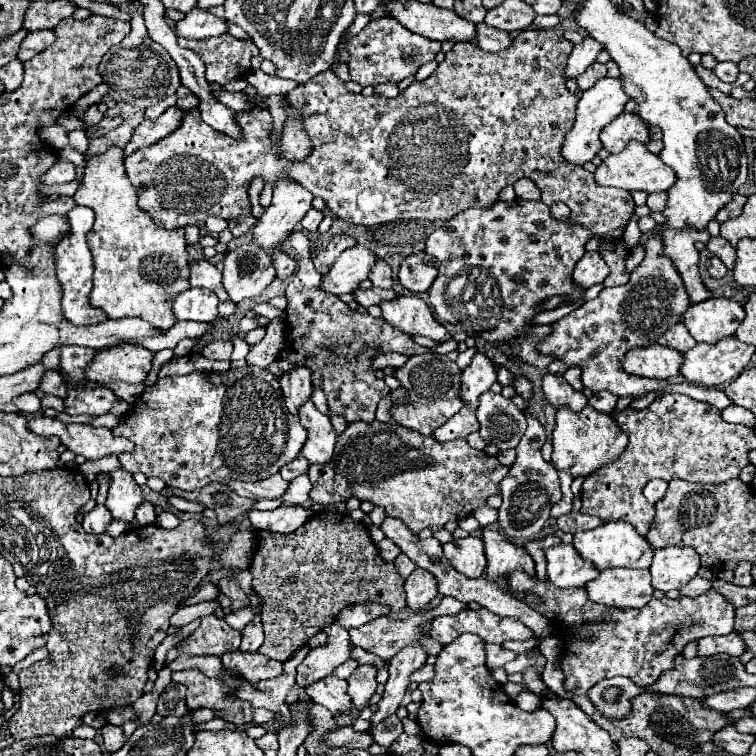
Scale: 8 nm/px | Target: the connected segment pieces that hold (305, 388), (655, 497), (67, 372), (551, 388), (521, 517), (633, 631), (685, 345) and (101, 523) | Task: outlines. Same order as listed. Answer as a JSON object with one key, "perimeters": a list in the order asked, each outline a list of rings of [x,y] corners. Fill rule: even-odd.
{"perimeters":[[[[294,367],[280,379],[280,387],[284,393],[284,403],[292,415],[298,415],[298,407],[312,399],[312,383],[310,369]]],[[[654,479],[654,481],[650,481],[650,483],[644,487],[644,495],[646,495],[648,503],[656,505],[656,503],[664,497],[664,493],[666,493],[666,485],[668,485],[668,483],[664,483],[662,479]]],[[[80,345],[60,347],[60,365],[58,371],[66,381],[66,413],[76,415],[106,415],[120,401],[120,397],[108,387],[88,387],[86,369],[92,365],[96,349]]],[[[546,373],[544,375],[544,381],[542,381],[542,393],[546,397],[546,401],[554,407],[554,409],[560,409],[560,407],[568,407],[572,411],[582,411],[588,403],[586,395],[582,391],[576,391],[572,389],[562,377],[558,375],[552,375],[552,373]]],[[[530,407],[522,409],[522,413],[528,421],[528,429],[516,447],[514,465],[510,465],[508,475],[498,485],[500,495],[502,495],[502,505],[498,509],[498,525],[500,525],[502,535],[508,541],[520,541],[520,539],[528,541],[532,535],[536,535],[548,521],[552,505],[558,503],[562,497],[558,471],[548,461],[544,461],[542,453],[540,453],[540,449],[546,441],[546,429],[538,421],[538,417],[534,413],[530,413]]],[[[522,571],[510,575],[510,585],[514,593],[530,591],[542,597],[542,605],[532,607],[554,621],[556,633],[564,643],[564,685],[566,689],[580,693],[588,693],[592,685],[614,675],[630,677],[638,687],[646,687],[654,683],[664,669],[668,669],[668,661],[674,661],[688,641],[706,635],[726,635],[734,625],[734,607],[712,589],[700,597],[652,599],[640,609],[612,609],[592,603],[586,597],[584,587],[560,589],[550,581],[544,585],[538,579],[526,577]],[[574,635],[590,635],[592,639],[580,643]]],[[[678,323],[674,325],[674,329],[668,329],[660,339],[658,339],[660,345],[666,345],[670,349],[676,349],[680,353],[686,353],[688,349],[692,349],[696,345],[696,339],[688,333],[688,329],[684,327],[684,323]]],[[[96,505],[90,513],[84,515],[82,527],[86,533],[98,535],[98,533],[104,533],[110,523],[112,523],[112,517],[110,517],[110,511],[106,509],[106,505]]]]}

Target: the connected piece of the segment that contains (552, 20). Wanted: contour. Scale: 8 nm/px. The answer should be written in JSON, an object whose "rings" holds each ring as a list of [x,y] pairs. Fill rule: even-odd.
{"rings":[[[554,13],[554,15],[536,15],[532,25],[536,29],[548,29],[548,27],[556,27],[558,23],[560,23],[560,17]]]}

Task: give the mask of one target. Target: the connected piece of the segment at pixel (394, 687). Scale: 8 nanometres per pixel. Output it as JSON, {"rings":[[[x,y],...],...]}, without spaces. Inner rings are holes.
{"rings":[[[408,645],[394,659],[390,659],[390,677],[384,689],[384,695],[378,703],[376,713],[372,715],[372,727],[382,719],[396,713],[402,703],[402,697],[410,685],[410,675],[426,663],[426,651],[420,645]]]}

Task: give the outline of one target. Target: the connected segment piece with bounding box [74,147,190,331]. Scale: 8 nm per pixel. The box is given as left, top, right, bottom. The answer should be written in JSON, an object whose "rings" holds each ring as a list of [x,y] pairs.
{"rings":[[[112,147],[102,155],[86,157],[84,177],[74,201],[94,209],[96,213],[94,227],[86,235],[94,257],[92,305],[102,307],[112,319],[142,317],[164,331],[170,329],[176,323],[170,301],[174,301],[182,289],[190,287],[184,231],[164,231],[162,227],[156,227],[136,205],[136,191],[124,173],[122,149]]]}

